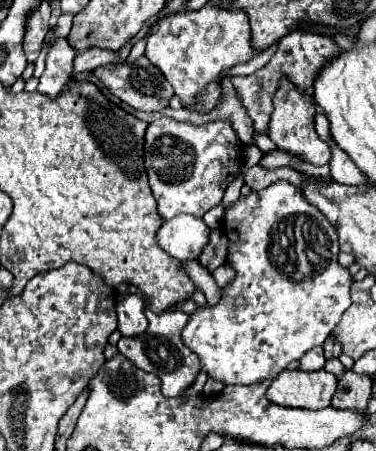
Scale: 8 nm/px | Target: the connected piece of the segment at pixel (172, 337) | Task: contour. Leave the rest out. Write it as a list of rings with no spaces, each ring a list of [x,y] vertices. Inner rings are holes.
[[[146,308],[146,316],[148,316],[148,332],[144,332],[144,336],[120,338],[118,350],[122,356],[132,360],[136,366],[140,366],[144,372],[156,374],[162,380],[164,396],[180,396],[200,372],[198,356],[192,350],[188,350],[188,346],[182,342],[182,336],[180,336],[188,316],[178,310],[166,310],[162,314],[154,314],[148,308]]]

